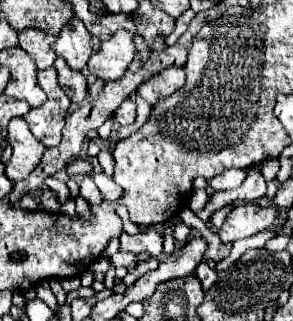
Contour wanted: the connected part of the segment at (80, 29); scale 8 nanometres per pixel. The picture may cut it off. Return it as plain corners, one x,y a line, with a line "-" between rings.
72,17
72,21
68,21
60,29
54,41
54,51
56,55
64,57
72,69
80,71
86,65
90,53
98,51
98,45
100,45
100,39
90,35
78,17

